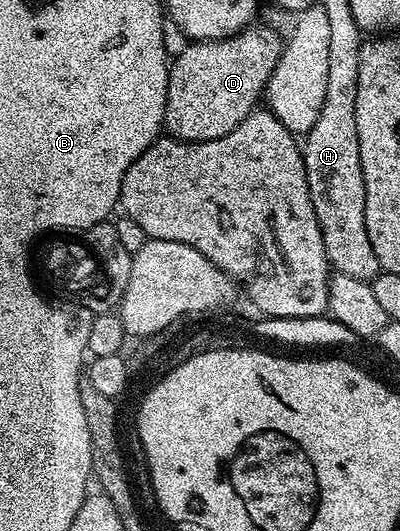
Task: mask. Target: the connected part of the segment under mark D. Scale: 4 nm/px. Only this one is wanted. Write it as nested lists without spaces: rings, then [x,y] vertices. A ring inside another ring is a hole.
[[[248,25],[237,35],[227,39],[204,39],[191,41],[179,51],[179,56],[170,60],[167,68],[167,104],[163,126],[172,139],[184,139],[186,143],[204,143],[225,137],[245,121],[245,117],[256,110],[255,103],[264,98],[267,83],[271,79],[279,58],[283,55],[284,36],[267,27]]]

